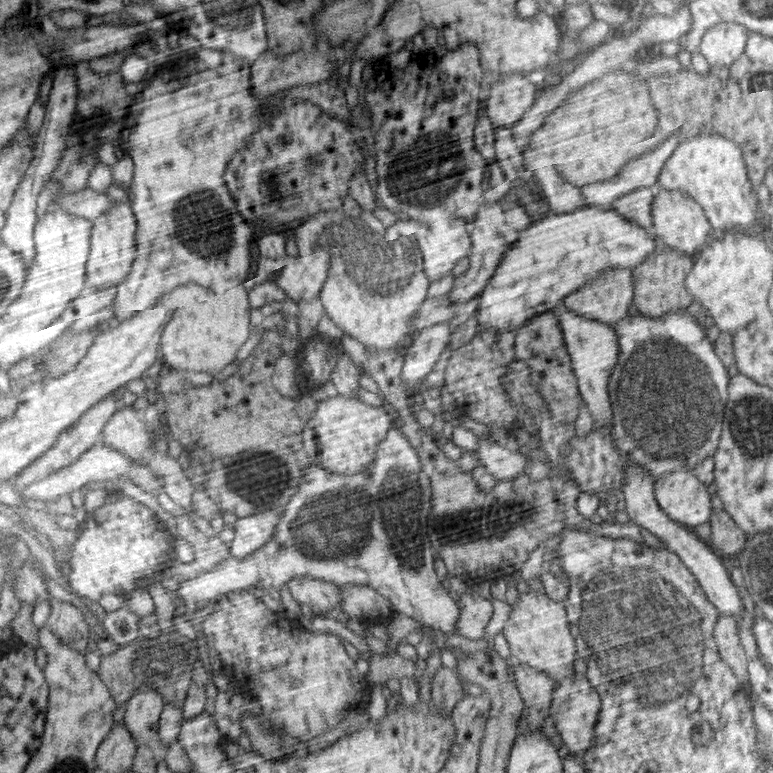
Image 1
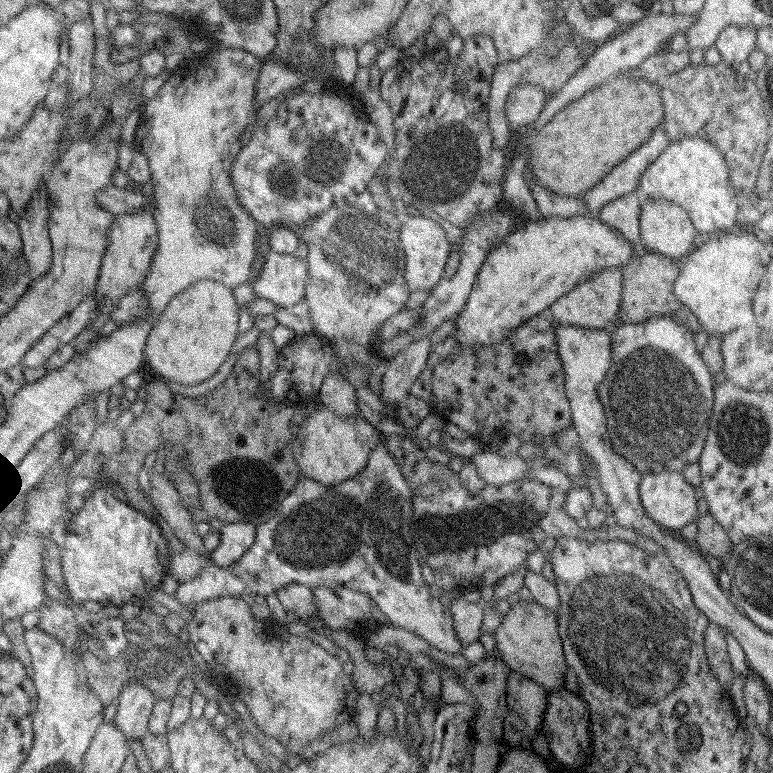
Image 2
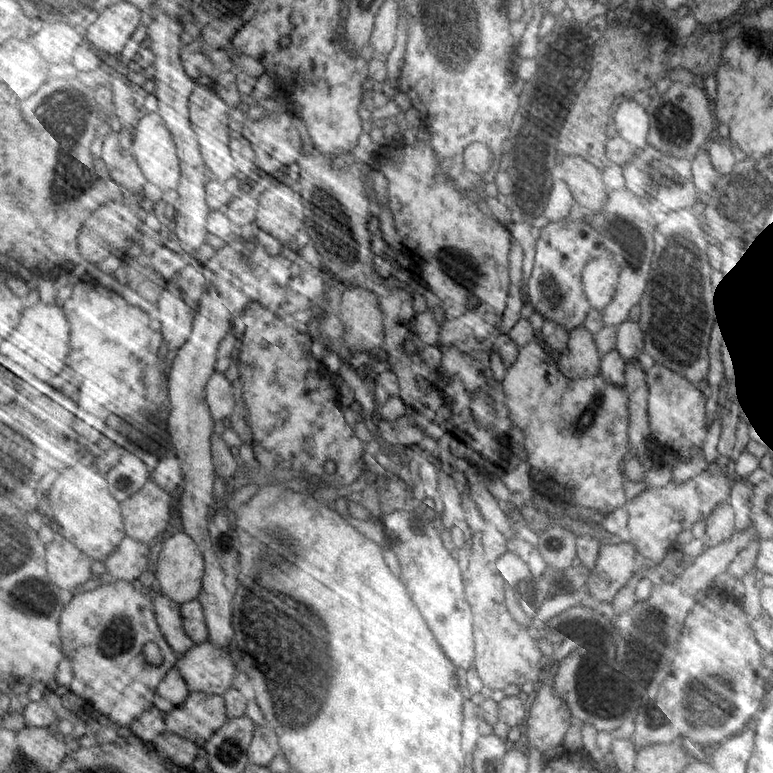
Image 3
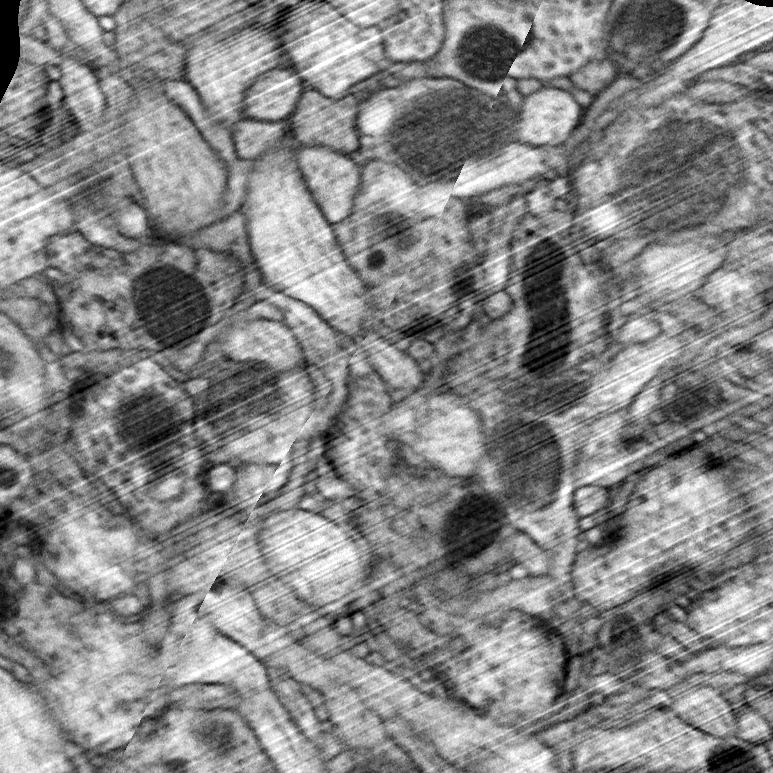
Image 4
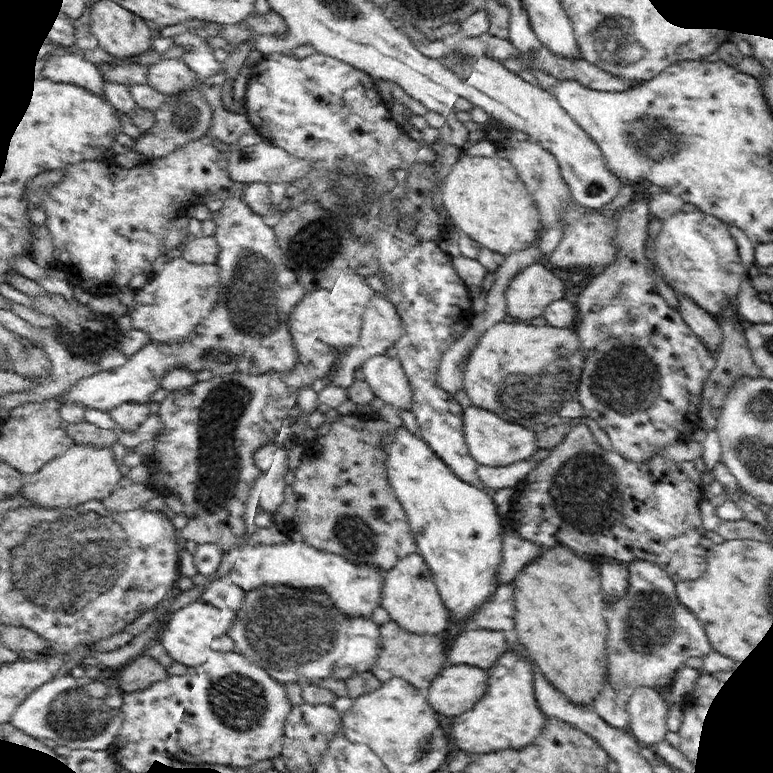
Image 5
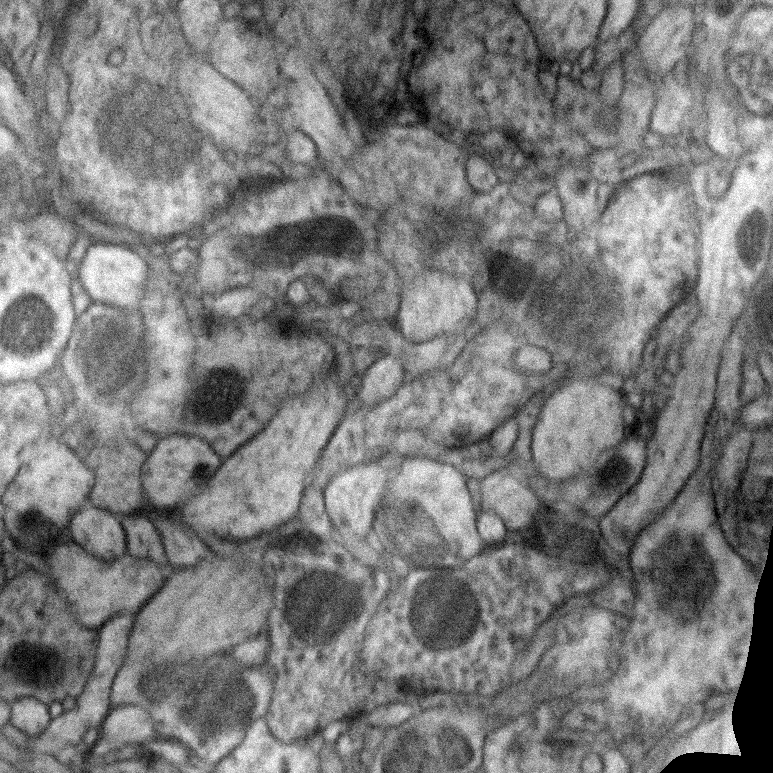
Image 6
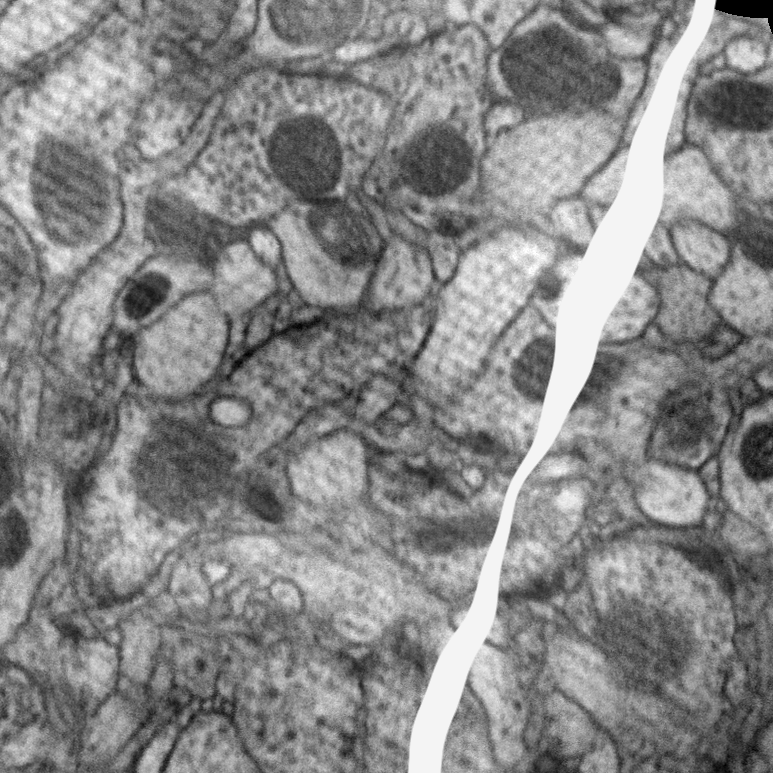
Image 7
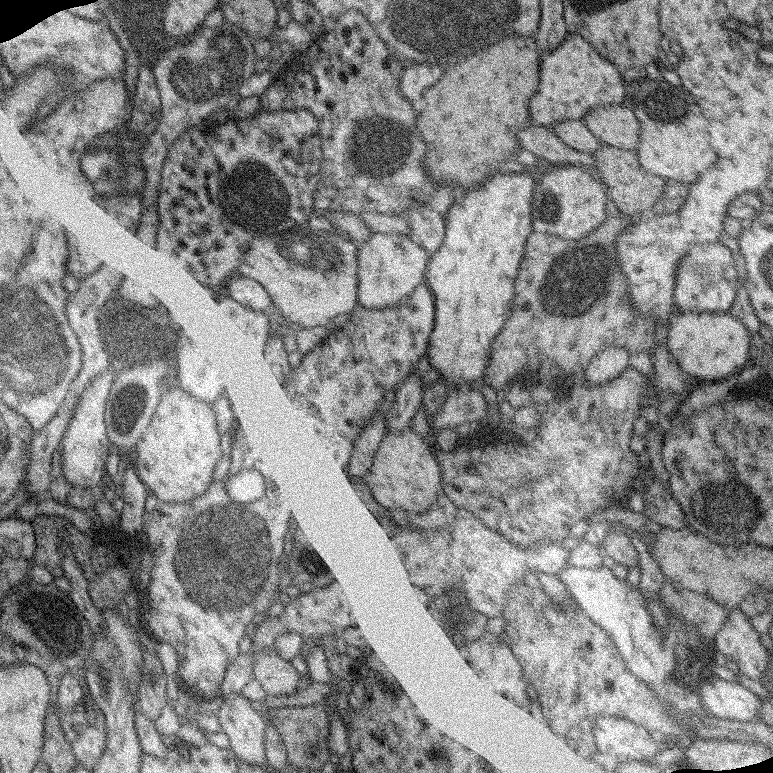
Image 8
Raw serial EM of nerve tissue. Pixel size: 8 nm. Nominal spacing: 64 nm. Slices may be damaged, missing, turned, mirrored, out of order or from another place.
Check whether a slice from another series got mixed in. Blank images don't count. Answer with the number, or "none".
3

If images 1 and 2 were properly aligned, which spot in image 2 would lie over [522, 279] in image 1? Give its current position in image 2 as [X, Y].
[508, 284]

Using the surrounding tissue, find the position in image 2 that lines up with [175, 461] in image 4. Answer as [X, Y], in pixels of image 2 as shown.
[290, 194]

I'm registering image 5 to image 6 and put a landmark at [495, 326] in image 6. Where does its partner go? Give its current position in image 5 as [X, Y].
[364, 252]

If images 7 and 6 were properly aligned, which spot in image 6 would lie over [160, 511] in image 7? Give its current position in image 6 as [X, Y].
[603, 261]

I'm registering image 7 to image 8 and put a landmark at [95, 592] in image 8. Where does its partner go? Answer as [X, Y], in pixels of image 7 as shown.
[42, 453]

